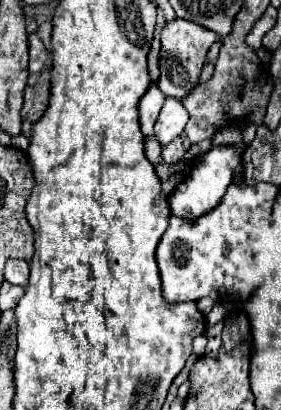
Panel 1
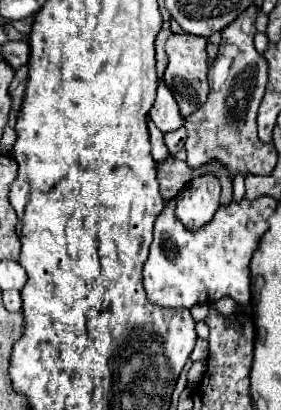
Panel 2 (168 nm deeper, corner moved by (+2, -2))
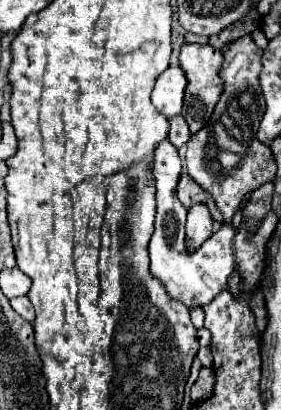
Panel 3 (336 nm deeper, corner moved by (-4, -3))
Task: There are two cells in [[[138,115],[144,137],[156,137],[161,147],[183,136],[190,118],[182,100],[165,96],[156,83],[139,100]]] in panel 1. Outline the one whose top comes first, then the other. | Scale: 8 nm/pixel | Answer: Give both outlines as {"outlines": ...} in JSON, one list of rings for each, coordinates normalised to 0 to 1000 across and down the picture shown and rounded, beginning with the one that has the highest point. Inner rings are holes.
{"outlines":[[[[537,202],[520,229],[509,229],[491,251],[495,302],[512,334],[548,334],[548,310],[573,263],[594,234],[562,215],[562,205]]],[[[598,237],[584,246],[573,276],[552,298],[548,334],[587,359],[594,349],[651,332],[655,312],[676,283],[665,266],[651,259],[648,244]]]]}

